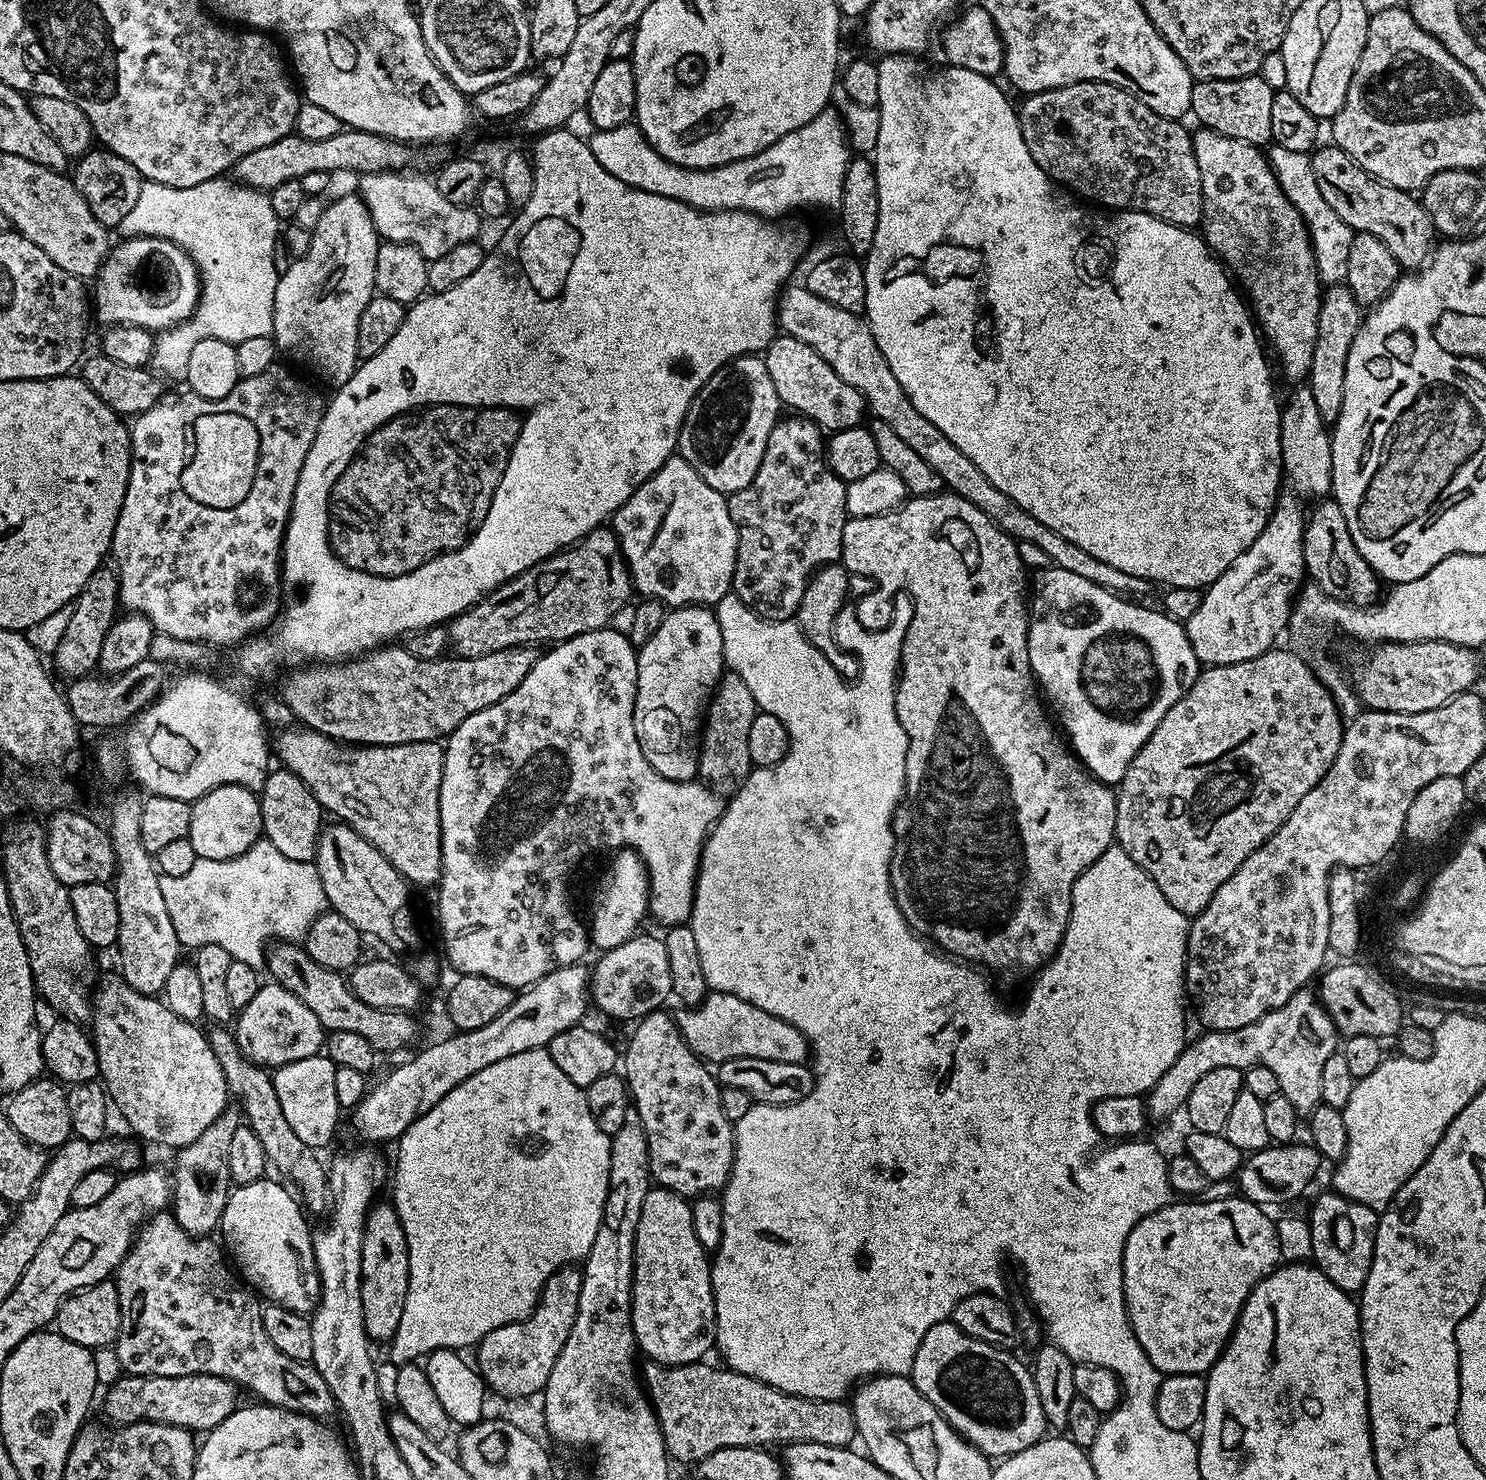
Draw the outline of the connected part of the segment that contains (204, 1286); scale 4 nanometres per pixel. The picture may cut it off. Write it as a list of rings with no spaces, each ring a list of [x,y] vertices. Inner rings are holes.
[[[171,1211],[157,1212],[141,1227],[131,1248],[114,1273],[120,1303],[120,1329],[114,1345],[121,1369],[130,1376],[212,1374],[232,1380],[253,1392],[265,1404],[328,1418],[337,1411],[336,1399],[311,1363],[286,1358],[266,1338],[262,1300],[234,1271],[225,1249],[212,1238],[197,1238],[182,1228]]]

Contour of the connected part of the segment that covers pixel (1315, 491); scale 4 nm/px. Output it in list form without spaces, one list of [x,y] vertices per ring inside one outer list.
[[[1306,386],[1288,396],[1280,408],[1280,463],[1282,465],[1282,487],[1276,497],[1276,507],[1266,522],[1262,534],[1250,542],[1250,546],[1215,582],[1207,585],[1198,610],[1186,622],[1190,646],[1200,659],[1201,665],[1233,664],[1258,658],[1277,643],[1283,628],[1289,627],[1294,601],[1306,580],[1304,571],[1304,521],[1310,511],[1310,505],[1327,497],[1332,491],[1332,438],[1322,414],[1318,414],[1318,405],[1314,403],[1314,394]]]

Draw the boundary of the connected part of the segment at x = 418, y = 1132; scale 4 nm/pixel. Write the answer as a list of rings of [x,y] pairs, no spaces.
[[[547,1048],[526,1050],[526,1054],[502,1058],[502,1062],[486,1066],[486,1070],[478,1070],[478,1074],[466,1078],[466,1082],[454,1086],[454,1090],[450,1090],[450,1094],[446,1094],[446,1098],[442,1098],[438,1106],[419,1116],[401,1134],[395,1145],[396,1168],[394,1164],[394,1175],[390,1180],[390,1188],[392,1184],[390,1200],[395,1204],[396,1213],[402,1222],[410,1258],[406,1302],[402,1306],[398,1330],[390,1342],[393,1362],[407,1366],[443,1348],[471,1349],[479,1344],[483,1336],[490,1334],[490,1330],[498,1330],[515,1320],[523,1320],[525,1316],[532,1315],[533,1308],[540,1303],[540,1293],[544,1290],[545,1282],[559,1268],[567,1268],[583,1261],[584,1257],[590,1254],[590,1246],[594,1246],[594,1234],[598,1234],[608,1193],[611,1145],[612,1137],[602,1134],[602,1130],[598,1130],[594,1118],[590,1115],[590,1106],[586,1106],[584,1089],[570,1082],[570,1078],[566,1078],[566,1074],[558,1070]]]

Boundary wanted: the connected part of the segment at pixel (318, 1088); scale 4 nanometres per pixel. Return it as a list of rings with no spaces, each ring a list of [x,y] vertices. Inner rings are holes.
[[[317,1054],[310,1058],[287,1061],[272,1072],[274,1090],[282,1105],[282,1115],[290,1122],[294,1134],[306,1142],[313,1150],[321,1150],[332,1140],[336,1132],[336,1119],[342,1115],[338,1094],[334,1091],[334,1074],[337,1066],[327,1054]]]

